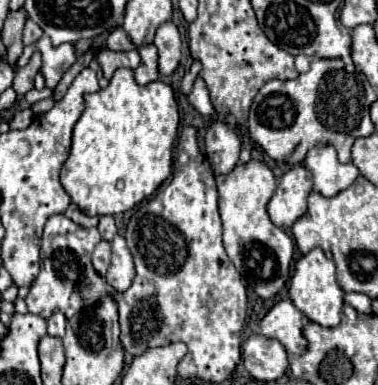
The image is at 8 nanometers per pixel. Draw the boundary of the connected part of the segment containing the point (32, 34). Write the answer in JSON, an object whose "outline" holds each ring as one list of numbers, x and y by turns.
{"outline":[[30,18,24,24,24,42,38,42,38,38,42,36,42,30,38,24,30,22]]}

